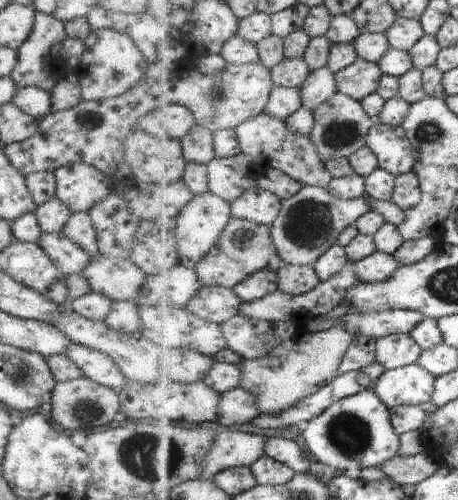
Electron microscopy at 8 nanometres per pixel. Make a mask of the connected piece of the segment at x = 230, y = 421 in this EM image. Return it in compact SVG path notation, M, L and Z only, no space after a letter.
M239 386L232 391L222 393L220 404L219 428L233 426L233 424L253 424L262 415L258 407L258 398L248 390Z

